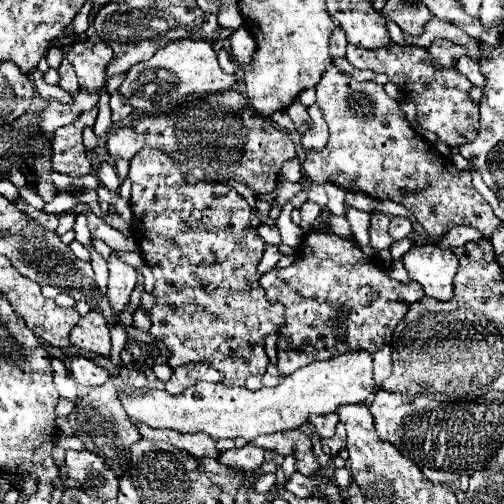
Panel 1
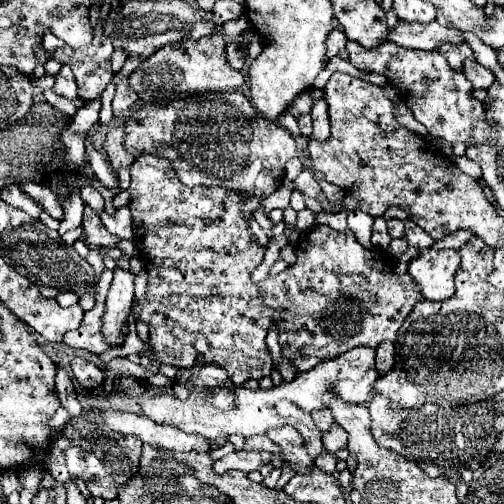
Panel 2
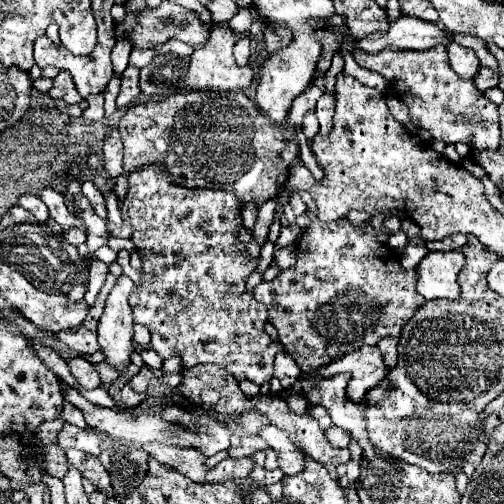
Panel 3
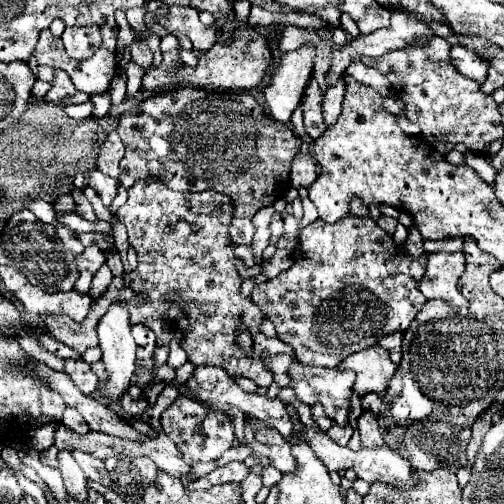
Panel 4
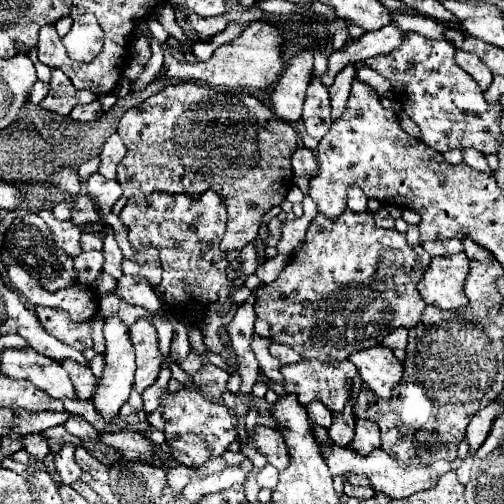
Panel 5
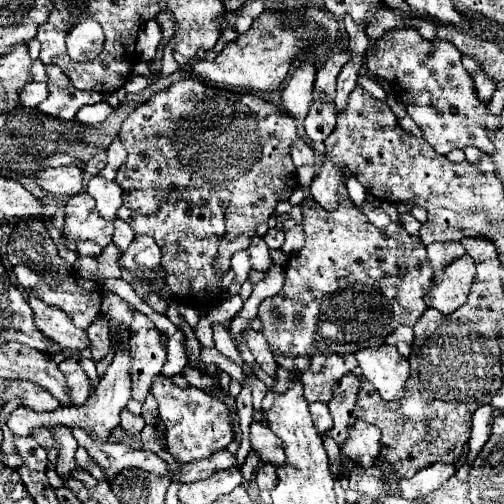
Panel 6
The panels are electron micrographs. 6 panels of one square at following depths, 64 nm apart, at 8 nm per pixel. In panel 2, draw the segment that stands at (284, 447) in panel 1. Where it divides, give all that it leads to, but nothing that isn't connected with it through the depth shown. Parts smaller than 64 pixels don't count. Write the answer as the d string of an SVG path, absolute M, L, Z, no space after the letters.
M262 434L262 436L246 438L244 450L266 450L266 452L272 452L272 454L282 454L282 450L276 448L276 444L272 444L264 434Z

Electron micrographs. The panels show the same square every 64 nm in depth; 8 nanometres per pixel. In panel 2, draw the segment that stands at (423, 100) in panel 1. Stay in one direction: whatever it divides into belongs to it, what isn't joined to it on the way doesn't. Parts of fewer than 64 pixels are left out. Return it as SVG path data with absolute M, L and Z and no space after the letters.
M348 42L346 48L350 52L352 66L356 66L358 70L368 70L368 72L376 70L384 74L388 82L396 86L400 92L406 92L408 108L412 110L414 118L426 126L430 136L442 138L450 144L456 144L456 142L464 142L468 146L496 144L498 128L494 124L488 124L484 102L472 96L474 92L472 84L466 80L464 74L454 72L440 52L408 50L408 48L396 46L394 42L380 44L372 50L364 46L356 46L354 42Z

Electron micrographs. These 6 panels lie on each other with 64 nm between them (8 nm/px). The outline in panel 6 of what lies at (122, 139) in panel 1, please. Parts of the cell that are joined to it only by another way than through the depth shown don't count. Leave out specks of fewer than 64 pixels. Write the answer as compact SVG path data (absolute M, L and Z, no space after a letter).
M116 138L110 146L108 146L108 162L106 162L106 168L100 170L100 176L106 178L106 180L114 180L116 178L116 172L120 170L120 166L126 162L126 150L124 146L120 144L120 140Z

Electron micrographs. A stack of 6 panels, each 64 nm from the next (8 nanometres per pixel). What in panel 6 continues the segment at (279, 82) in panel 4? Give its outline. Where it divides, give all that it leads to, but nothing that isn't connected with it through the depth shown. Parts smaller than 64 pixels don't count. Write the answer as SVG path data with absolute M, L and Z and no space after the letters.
M302 64L292 74L292 78L286 82L286 86L280 90L282 108L298 122L306 118L308 108L312 106L314 76L316 76L314 66L312 64Z

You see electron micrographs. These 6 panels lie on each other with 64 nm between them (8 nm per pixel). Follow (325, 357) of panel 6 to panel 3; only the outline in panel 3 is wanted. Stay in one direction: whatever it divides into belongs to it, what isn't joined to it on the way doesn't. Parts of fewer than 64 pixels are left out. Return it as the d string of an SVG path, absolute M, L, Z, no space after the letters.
M302 372L300 378L302 378L302 394L304 394L304 398L308 400L308 404L322 404L322 406L328 410L332 422L334 422L336 426L348 430L350 436L352 436L354 440L358 440L358 444L360 444L362 450L364 450L364 458L368 460L368 464L370 464L370 466L380 466L380 468L384 468L388 462L382 460L382 458L378 458L378 456L376 456L376 450L372 448L372 444L368 444L368 434L366 434L366 424L364 424L364 410L366 410L364 404L354 404L354 402L350 402L348 396L346 396L346 386L348 386L350 376L348 376L348 374L338 374L338 376L332 376L332 378L320 378L316 372Z

